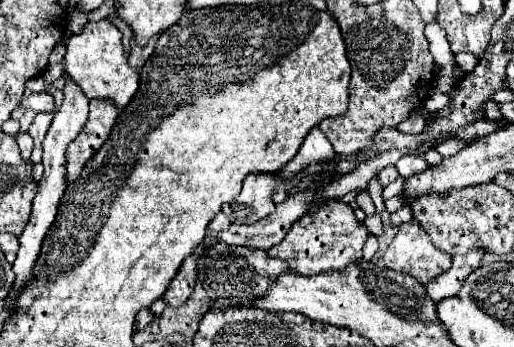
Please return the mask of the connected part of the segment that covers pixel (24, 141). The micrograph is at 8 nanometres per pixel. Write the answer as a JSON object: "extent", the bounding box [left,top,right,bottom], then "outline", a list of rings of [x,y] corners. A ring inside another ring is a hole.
{"extent":[16,132,32,162],"outline":[[[26,132],[26,134],[18,134],[18,136],[16,136],[16,142],[18,142],[18,146],[20,146],[22,160],[24,160],[24,162],[30,162],[30,154],[32,154],[32,138],[30,138],[30,134],[28,134],[28,132]]]}

